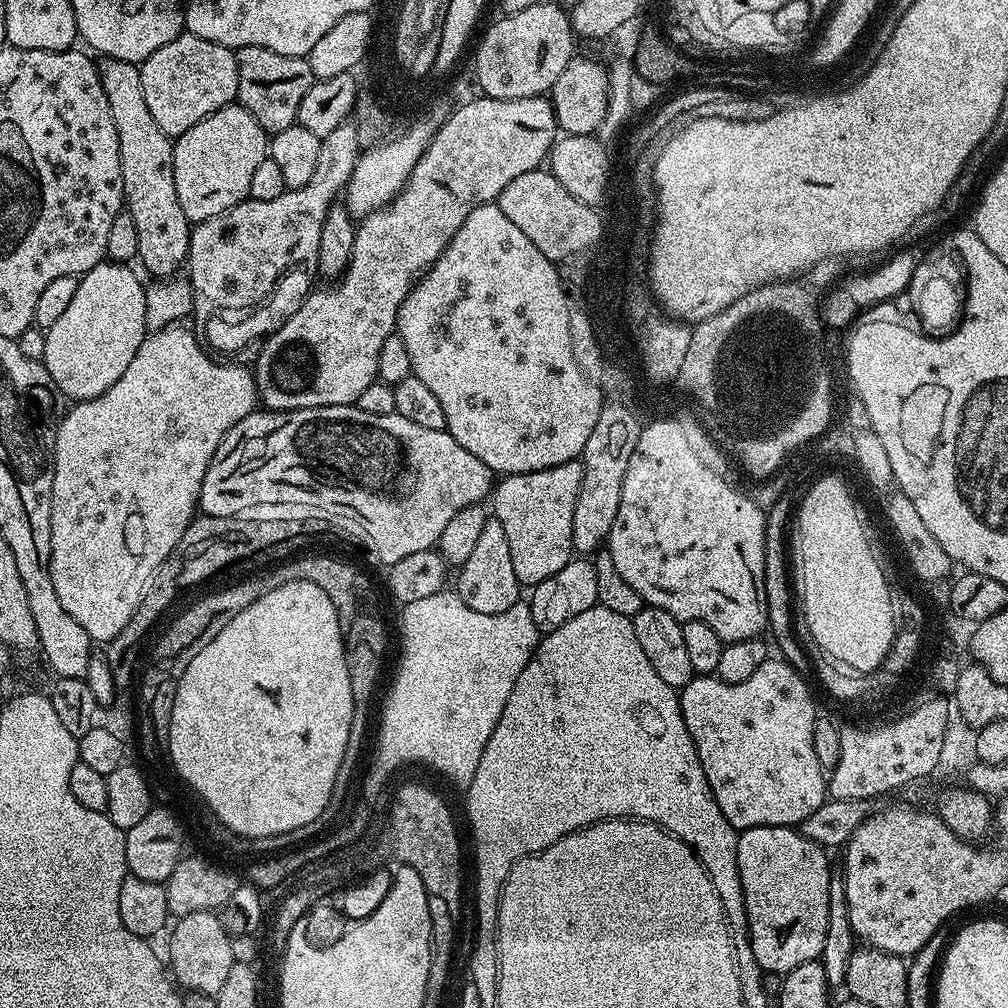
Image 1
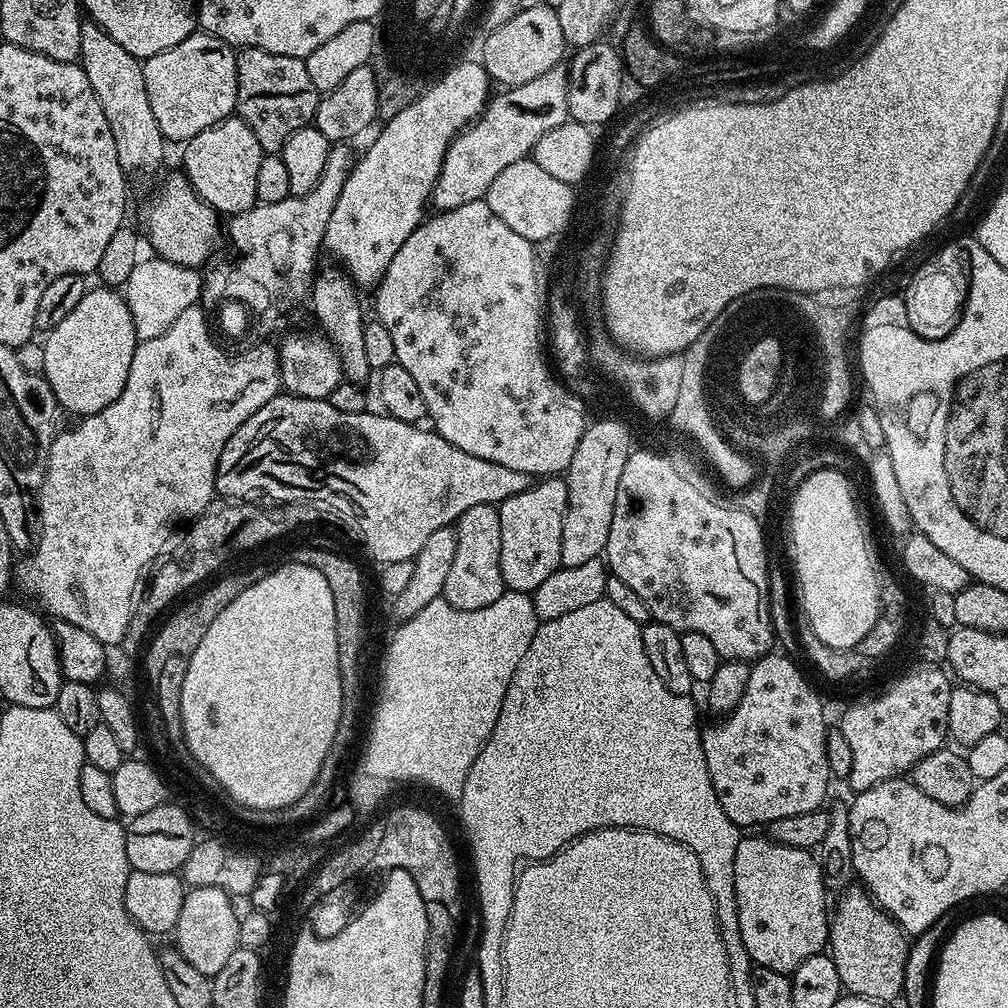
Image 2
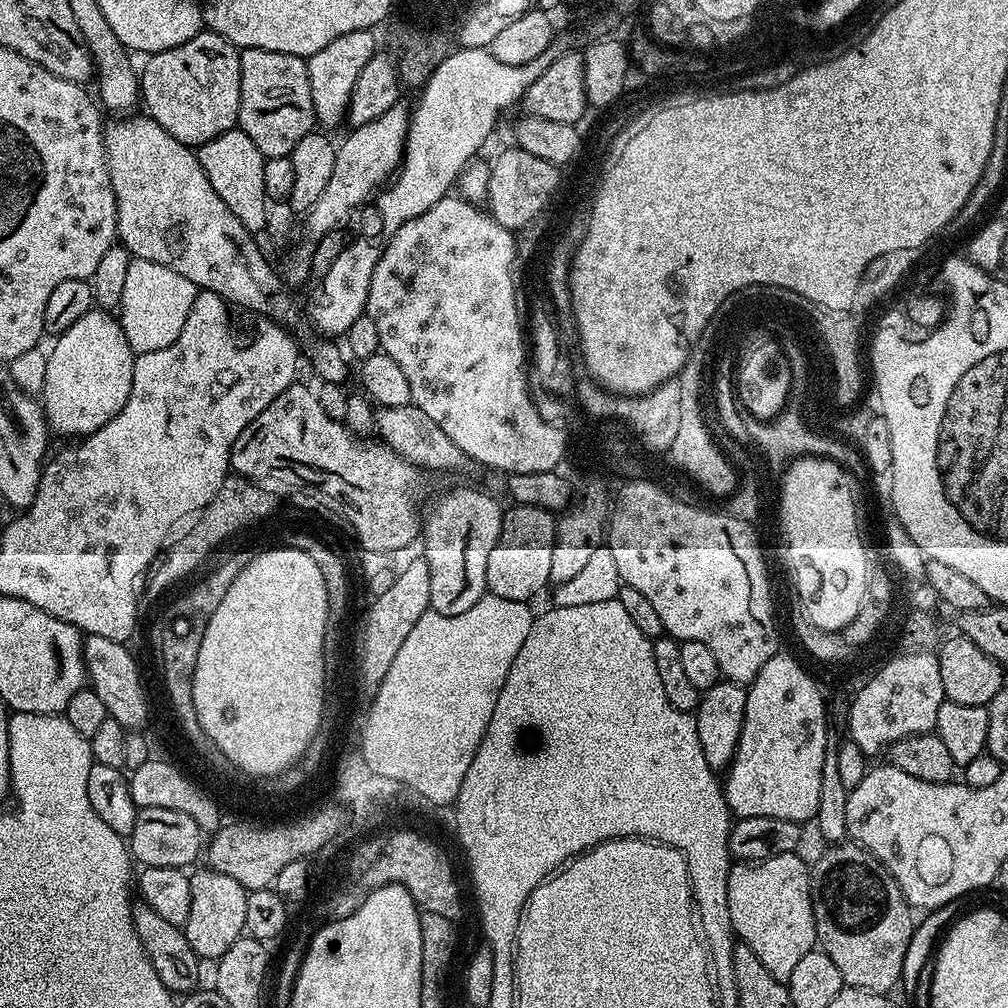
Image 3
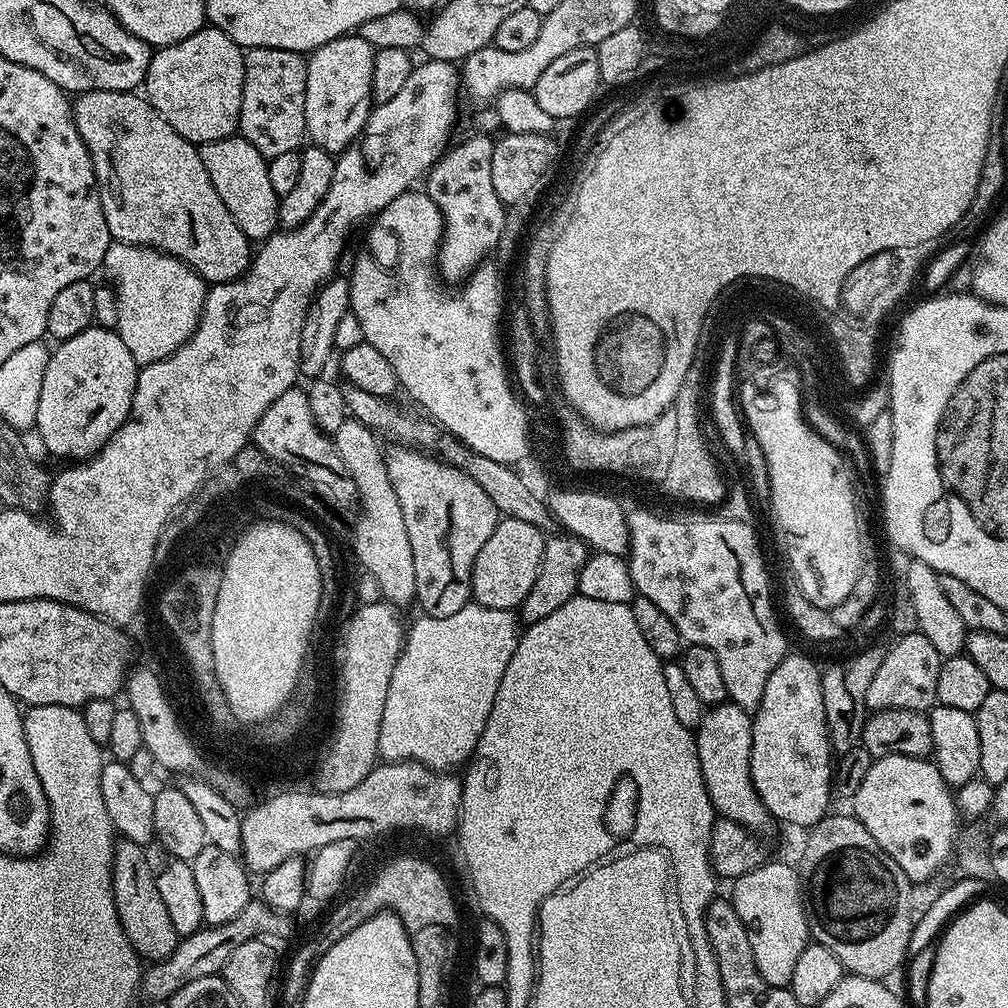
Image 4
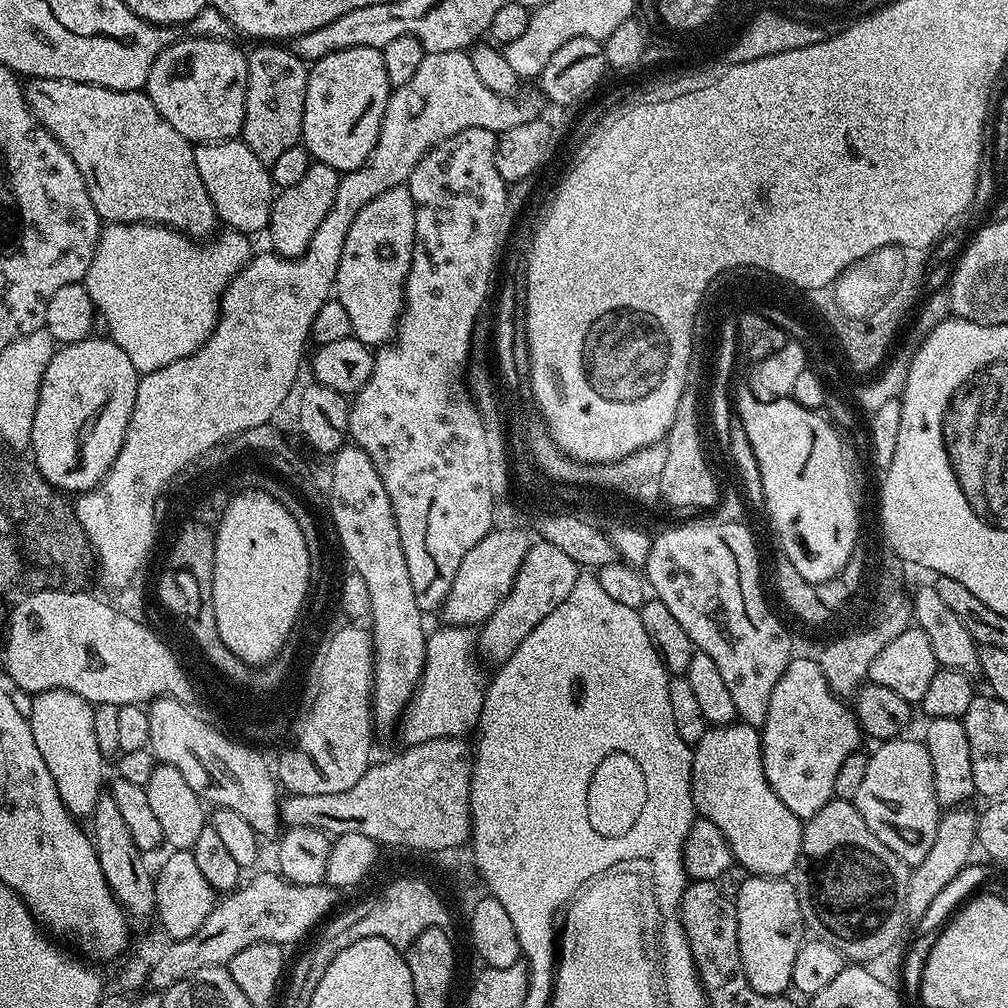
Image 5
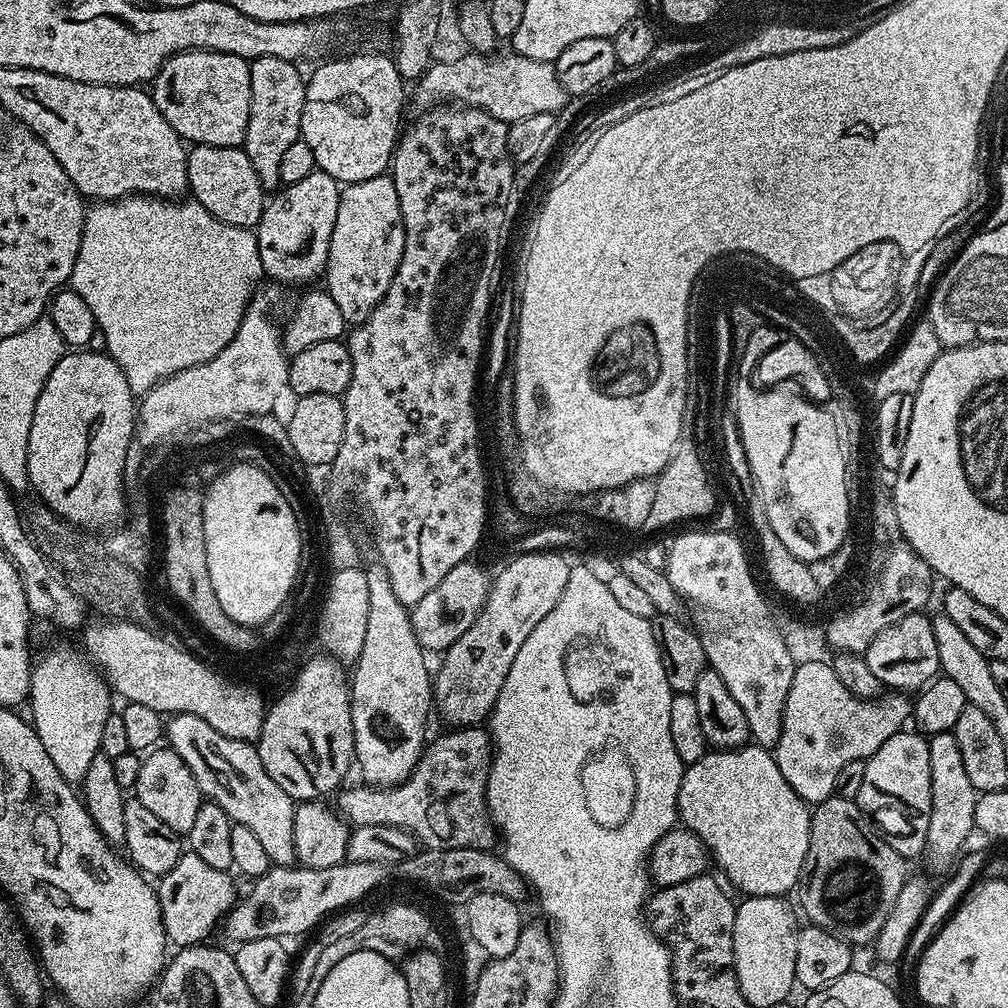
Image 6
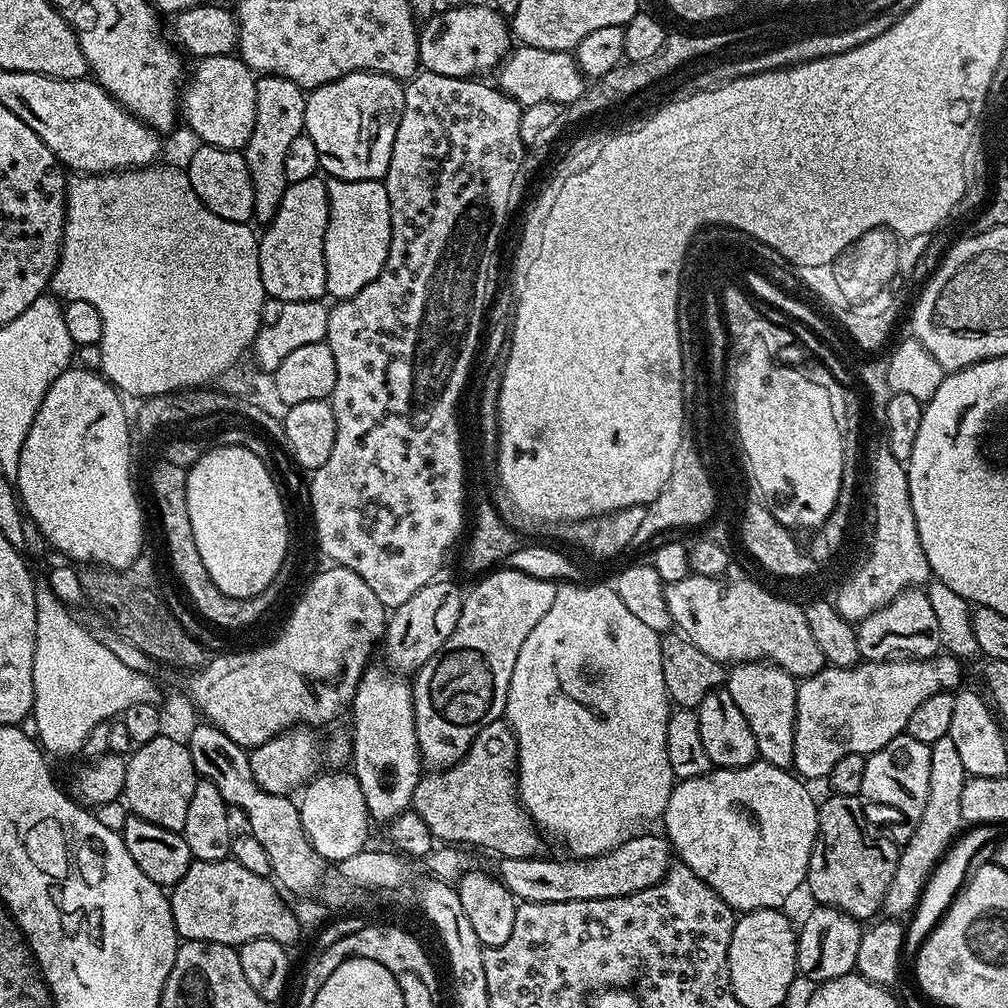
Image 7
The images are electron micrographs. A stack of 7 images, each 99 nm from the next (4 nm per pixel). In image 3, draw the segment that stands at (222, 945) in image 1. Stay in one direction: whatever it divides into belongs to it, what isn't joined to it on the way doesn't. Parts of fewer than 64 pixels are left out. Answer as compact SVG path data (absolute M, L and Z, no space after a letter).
M207 866L200 867L190 876L190 918L186 918L182 931L197 957L204 959L205 956L209 962L215 962L222 954L226 954L226 950L230 950L233 942L239 940L245 931L249 891L234 882L230 874L215 872Z

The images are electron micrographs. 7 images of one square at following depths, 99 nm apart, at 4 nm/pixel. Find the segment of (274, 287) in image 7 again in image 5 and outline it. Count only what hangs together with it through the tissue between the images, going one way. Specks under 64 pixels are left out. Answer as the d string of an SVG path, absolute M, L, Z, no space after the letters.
M313 163L306 175L295 186L283 189L273 199L266 236L272 239L271 251L277 256L301 256L310 246L310 238L314 238L314 230L326 218L330 206L334 206L334 194L338 194L338 182L341 173L330 166Z

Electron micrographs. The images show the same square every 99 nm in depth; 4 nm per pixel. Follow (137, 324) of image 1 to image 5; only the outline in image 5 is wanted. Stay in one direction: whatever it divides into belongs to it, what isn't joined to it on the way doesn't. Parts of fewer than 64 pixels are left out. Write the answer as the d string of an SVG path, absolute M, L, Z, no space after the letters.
M110 338L57 347L40 383L32 427L30 456L42 478L65 494L95 488L122 450L139 385L134 362Z

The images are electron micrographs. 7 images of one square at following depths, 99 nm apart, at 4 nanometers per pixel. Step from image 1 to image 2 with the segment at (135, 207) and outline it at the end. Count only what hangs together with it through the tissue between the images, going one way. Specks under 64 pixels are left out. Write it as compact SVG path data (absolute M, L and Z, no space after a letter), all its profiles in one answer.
M90 18L80 21L80 55L78 63L90 78L90 90L110 122L110 134L114 134L114 146L118 150L118 162L125 173L156 172L164 160L166 141L158 130L158 118L150 110L150 94L146 94L144 65L130 50L118 46L102 26Z

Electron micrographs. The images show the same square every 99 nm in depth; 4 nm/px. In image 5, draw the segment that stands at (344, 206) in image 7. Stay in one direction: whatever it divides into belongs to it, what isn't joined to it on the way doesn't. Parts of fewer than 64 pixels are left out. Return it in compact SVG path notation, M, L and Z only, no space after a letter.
M407 186L391 188L366 202L350 222L342 258L338 262L334 298L342 302L350 317L352 335L369 346L383 346L398 332L400 312L404 309L404 280L410 270L416 207Z

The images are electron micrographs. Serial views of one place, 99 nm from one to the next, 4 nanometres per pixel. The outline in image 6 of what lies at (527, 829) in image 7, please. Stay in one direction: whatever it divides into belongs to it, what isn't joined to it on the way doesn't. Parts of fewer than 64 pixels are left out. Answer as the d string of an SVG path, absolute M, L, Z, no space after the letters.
M484 726L448 731L452 732L425 747L406 782L387 790L375 786L345 787L339 793L339 811L353 825L389 824L409 829L432 850L439 849L442 842L454 848L491 849L492 843L497 843L498 832L484 803L484 785L494 755L492 737Z

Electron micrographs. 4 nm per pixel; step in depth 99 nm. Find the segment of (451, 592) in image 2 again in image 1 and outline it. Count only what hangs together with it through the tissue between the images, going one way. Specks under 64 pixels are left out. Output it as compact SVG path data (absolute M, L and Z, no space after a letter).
M489 518L474 551L464 564L459 565L460 577L456 580L454 591L457 596L470 606L470 610L478 610L478 614L502 614L510 610L510 606L521 603L522 585L518 582L518 574L514 574L514 566L510 559L510 542L506 542L506 530L502 530L502 522Z

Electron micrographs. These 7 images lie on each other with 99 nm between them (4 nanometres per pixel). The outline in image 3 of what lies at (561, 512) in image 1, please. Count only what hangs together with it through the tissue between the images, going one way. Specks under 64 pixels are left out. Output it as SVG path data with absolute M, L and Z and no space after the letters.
M525 504L512 506L512 509L504 512L500 537L494 550L490 550L490 562L486 564L486 582L491 595L528 602L531 601L531 596L536 596L544 587L549 587L550 561L554 554L554 542L556 541L556 521L557 517L553 513Z

